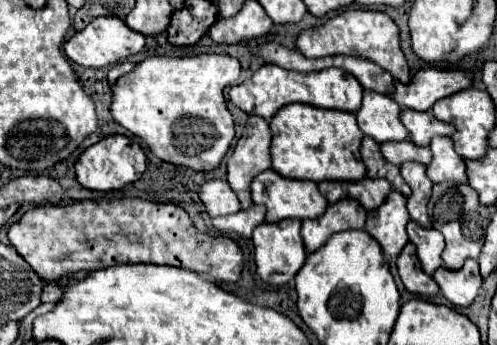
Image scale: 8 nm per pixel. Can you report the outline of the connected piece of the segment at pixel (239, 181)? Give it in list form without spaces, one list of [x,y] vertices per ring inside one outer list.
[[[249,115],[245,131],[235,145],[233,155],[227,161],[227,181],[235,195],[239,197],[241,209],[247,209],[253,203],[249,191],[253,177],[271,167],[269,145],[271,145],[269,121],[257,115]]]

